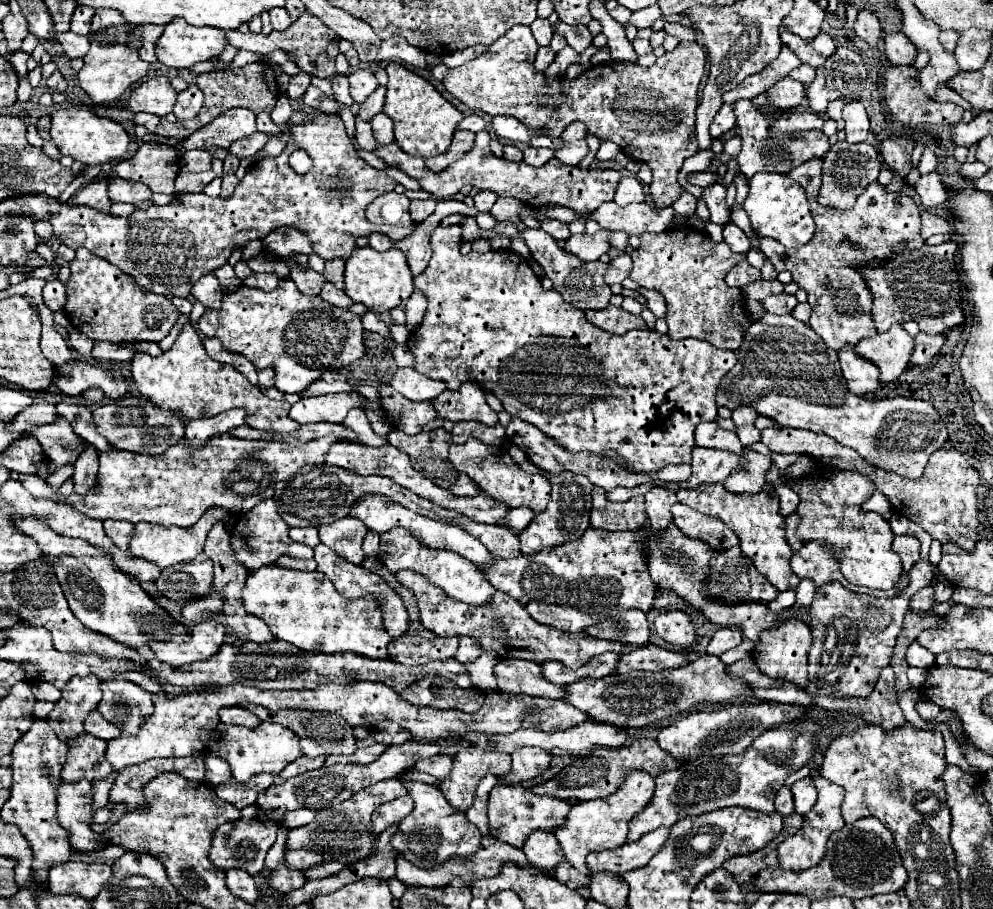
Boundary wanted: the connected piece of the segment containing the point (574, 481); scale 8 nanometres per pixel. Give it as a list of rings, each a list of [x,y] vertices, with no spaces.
[[[561,472],[559,476],[551,474],[549,482],[553,486],[551,492],[551,502],[547,504],[545,512],[537,514],[533,518],[533,522],[521,530],[519,540],[521,540],[521,552],[523,554],[535,554],[541,548],[547,546],[559,546],[571,540],[577,540],[577,536],[581,536],[587,528],[589,528],[589,508],[591,508],[591,492],[593,492],[593,484],[589,484],[589,480],[581,474],[573,474],[573,472]]]

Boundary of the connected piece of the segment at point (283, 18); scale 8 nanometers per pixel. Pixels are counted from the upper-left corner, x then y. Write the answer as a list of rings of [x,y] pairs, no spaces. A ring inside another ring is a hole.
[[[273,8],[269,14],[271,14],[273,30],[285,30],[291,24],[291,16],[285,8]]]

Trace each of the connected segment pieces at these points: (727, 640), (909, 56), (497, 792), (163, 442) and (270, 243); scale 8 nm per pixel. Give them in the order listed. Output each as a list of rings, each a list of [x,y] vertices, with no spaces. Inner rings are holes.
[[[721,628],[713,634],[711,642],[707,644],[707,652],[709,654],[715,654],[715,656],[721,656],[723,652],[735,648],[737,644],[741,644],[741,632],[735,630],[735,628]]]
[[[893,32],[885,36],[885,52],[891,64],[913,64],[917,50],[903,32]]]
[[[521,784],[513,786],[495,786],[489,794],[489,804],[487,804],[487,818],[489,818],[489,832],[491,836],[497,836],[497,840],[507,842],[511,846],[521,848],[527,834],[533,830],[553,830],[563,824],[567,812],[571,808],[571,802],[559,800],[553,796],[537,796],[523,788]]]
[[[97,404],[93,408],[93,418],[95,418],[97,432],[101,432],[101,436],[105,436],[111,442],[111,446],[117,450],[157,456],[167,448],[171,448],[173,444],[181,442],[185,436],[185,420],[173,416],[173,412],[165,412],[163,408],[157,408],[155,404],[143,404],[143,406]]]
[[[281,226],[281,228],[275,228],[273,232],[269,232],[265,238],[265,246],[277,256],[287,256],[293,252],[311,254],[311,250],[313,250],[309,236],[293,226]]]

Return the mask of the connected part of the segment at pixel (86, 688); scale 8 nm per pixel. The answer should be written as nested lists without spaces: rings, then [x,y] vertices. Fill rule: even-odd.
[[[97,676],[73,678],[63,688],[63,696],[55,702],[53,712],[47,716],[49,726],[57,732],[59,740],[69,742],[85,732],[85,716],[97,708],[101,700]]]

